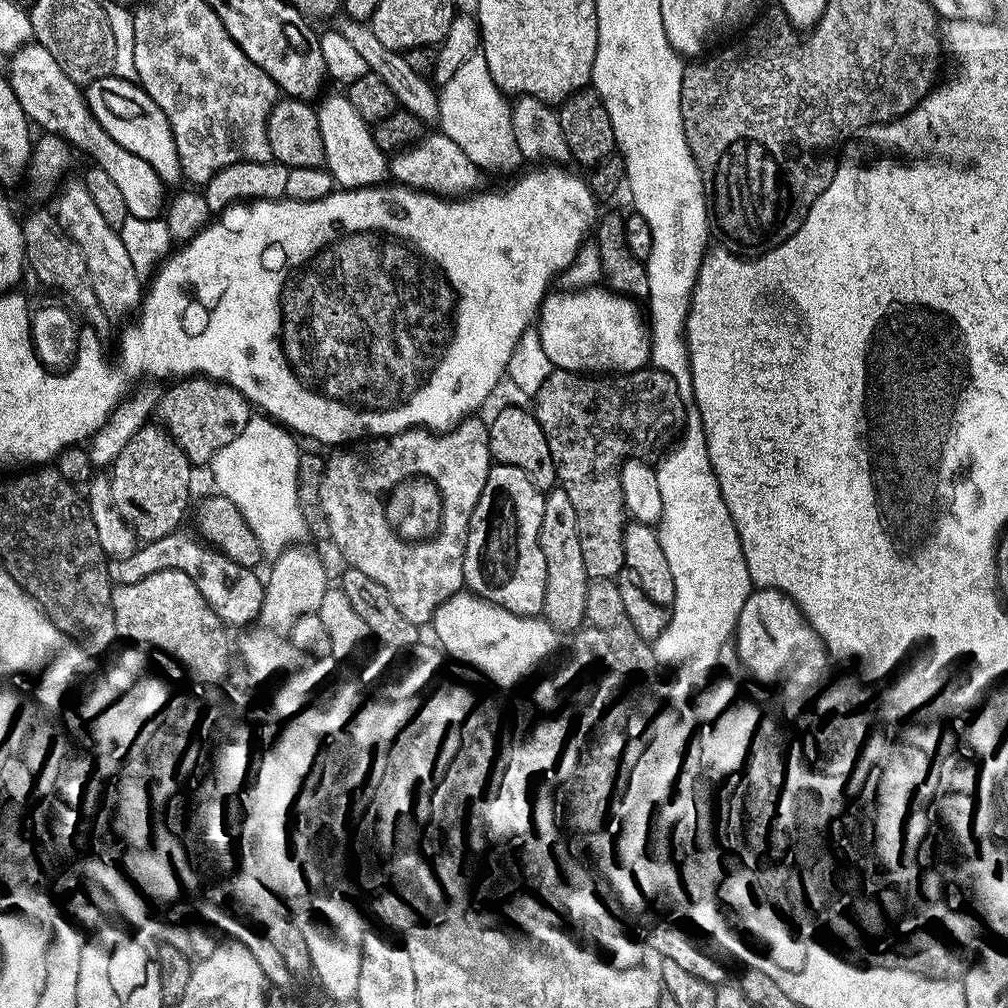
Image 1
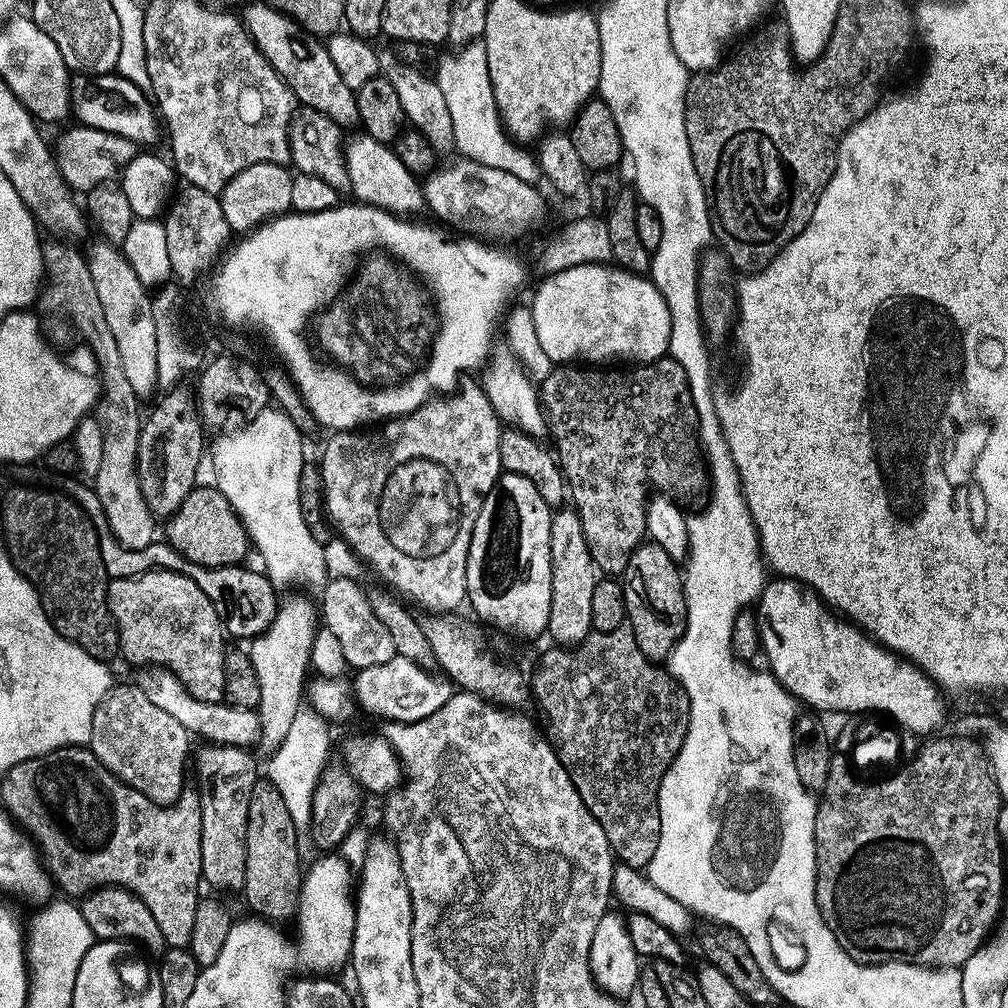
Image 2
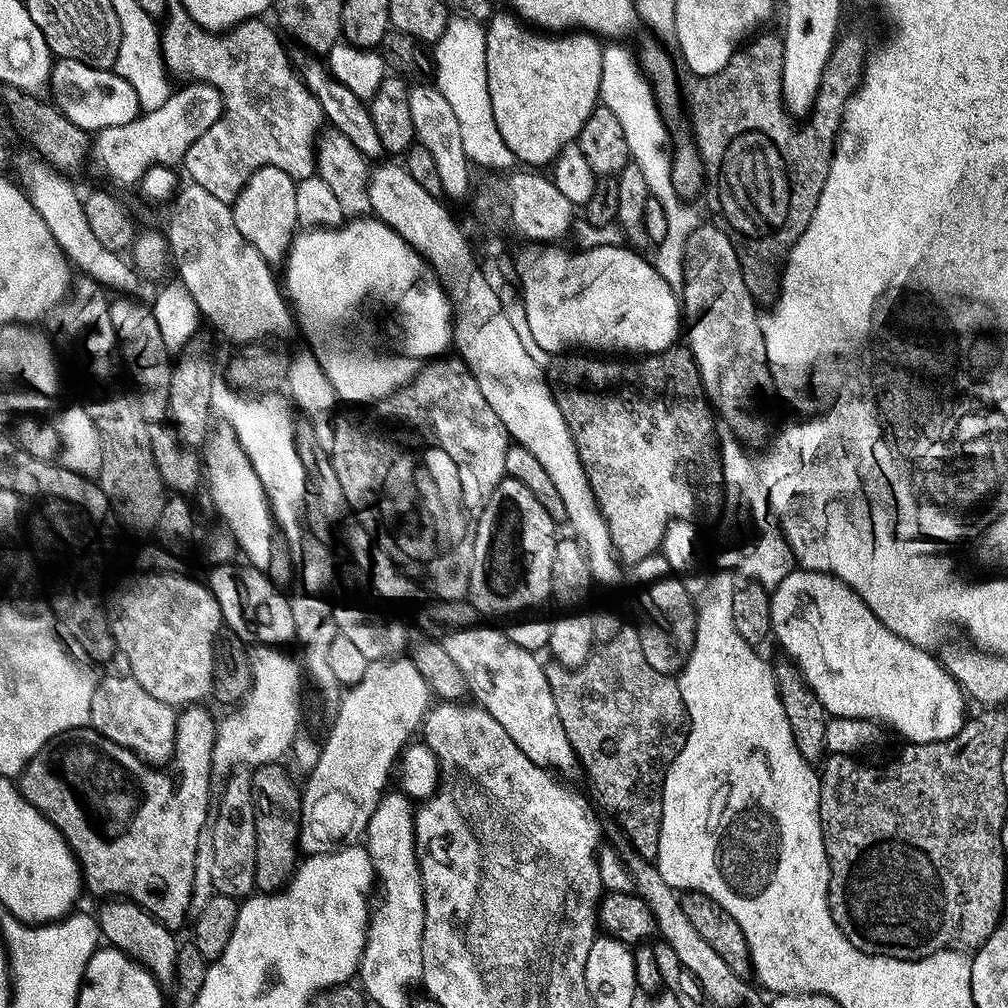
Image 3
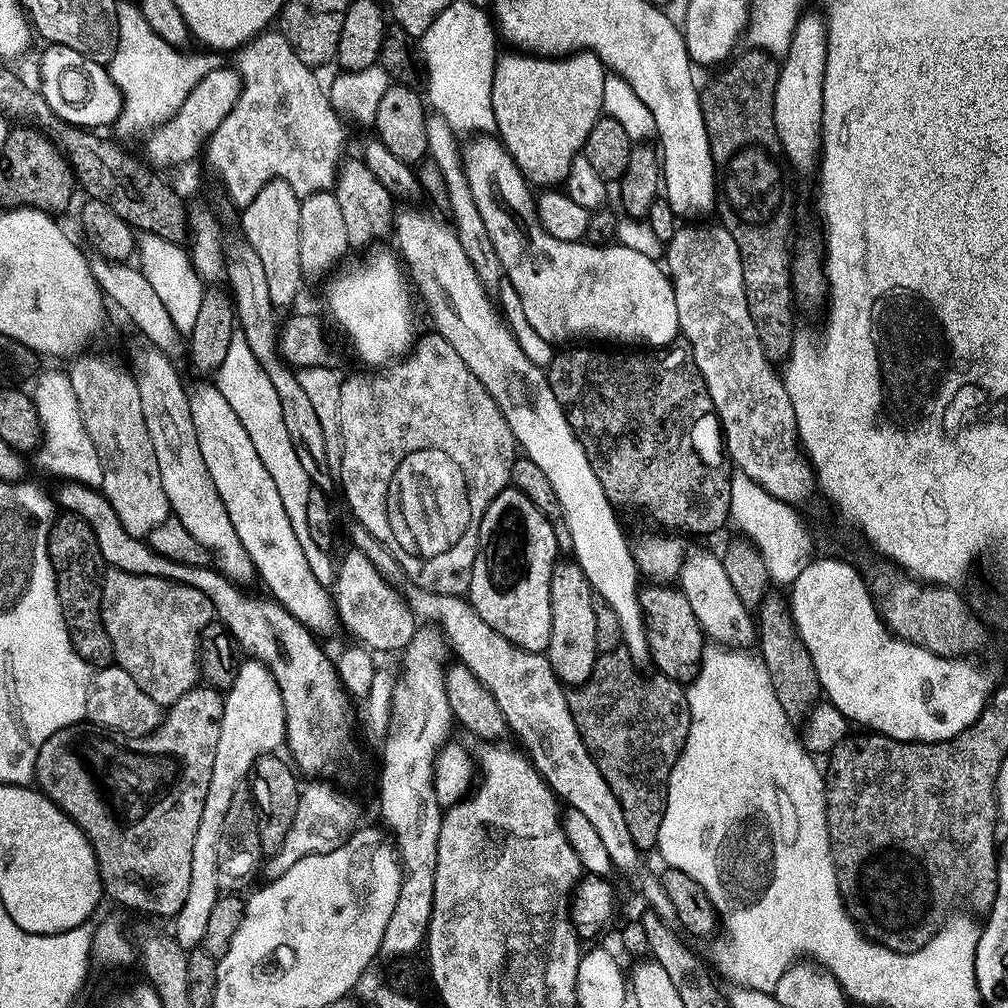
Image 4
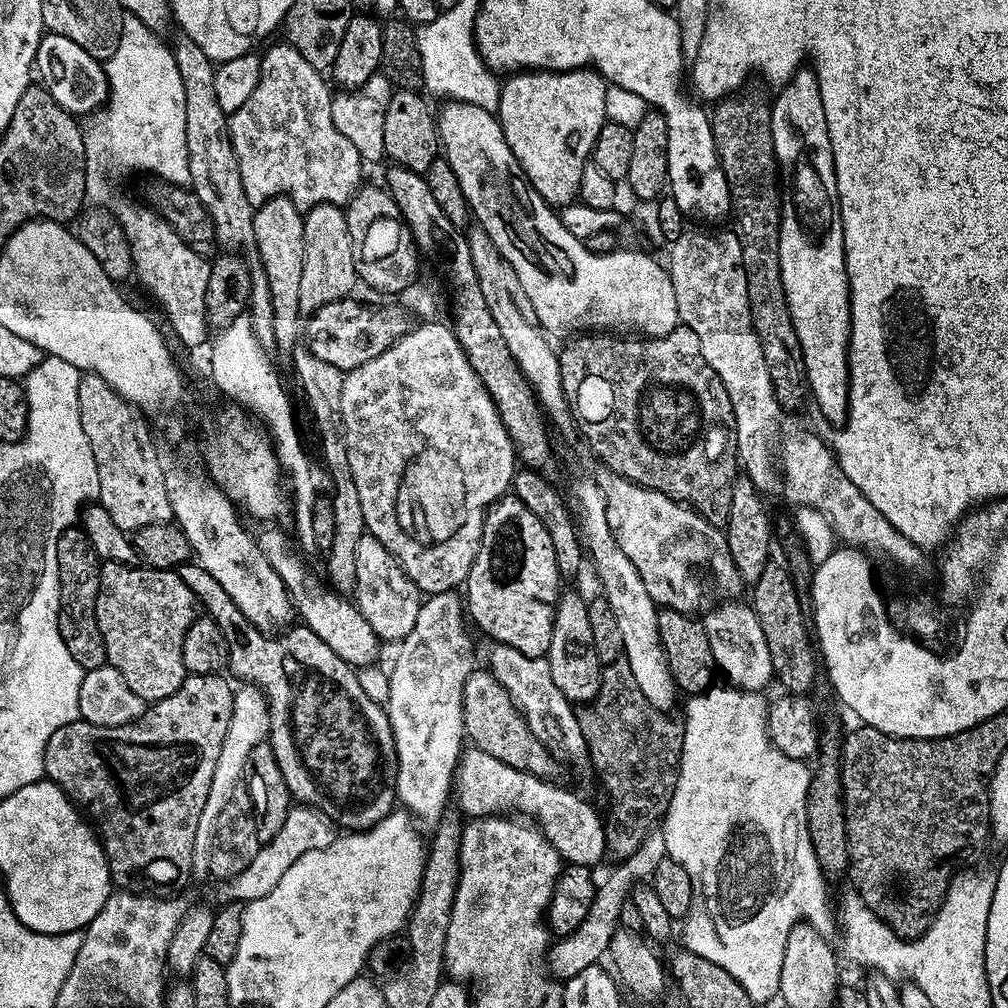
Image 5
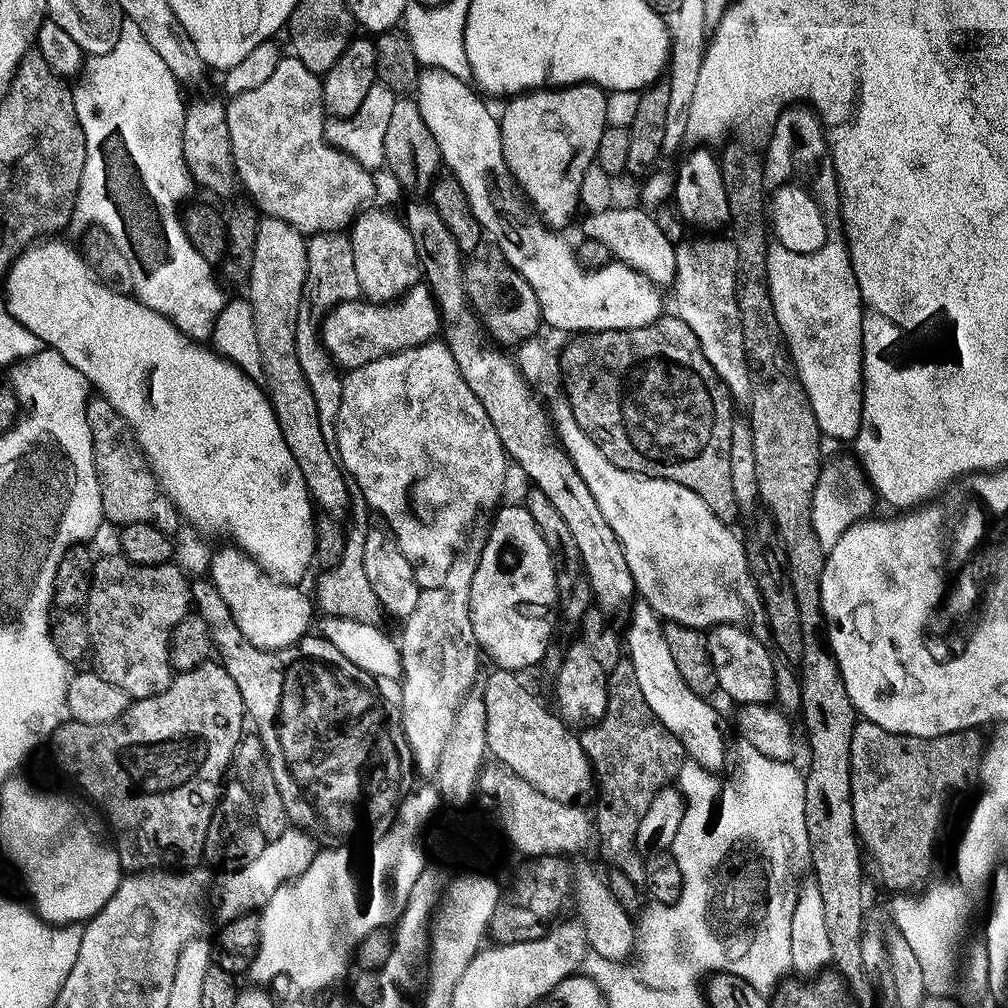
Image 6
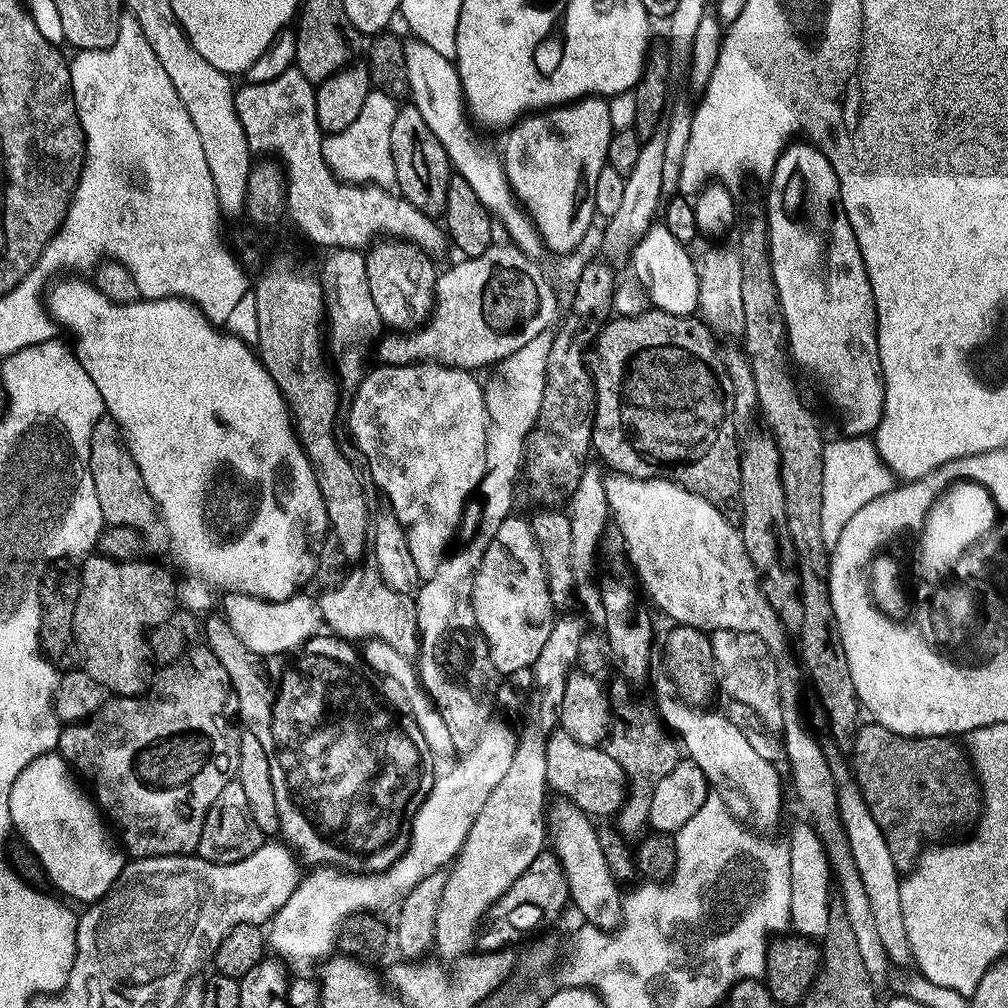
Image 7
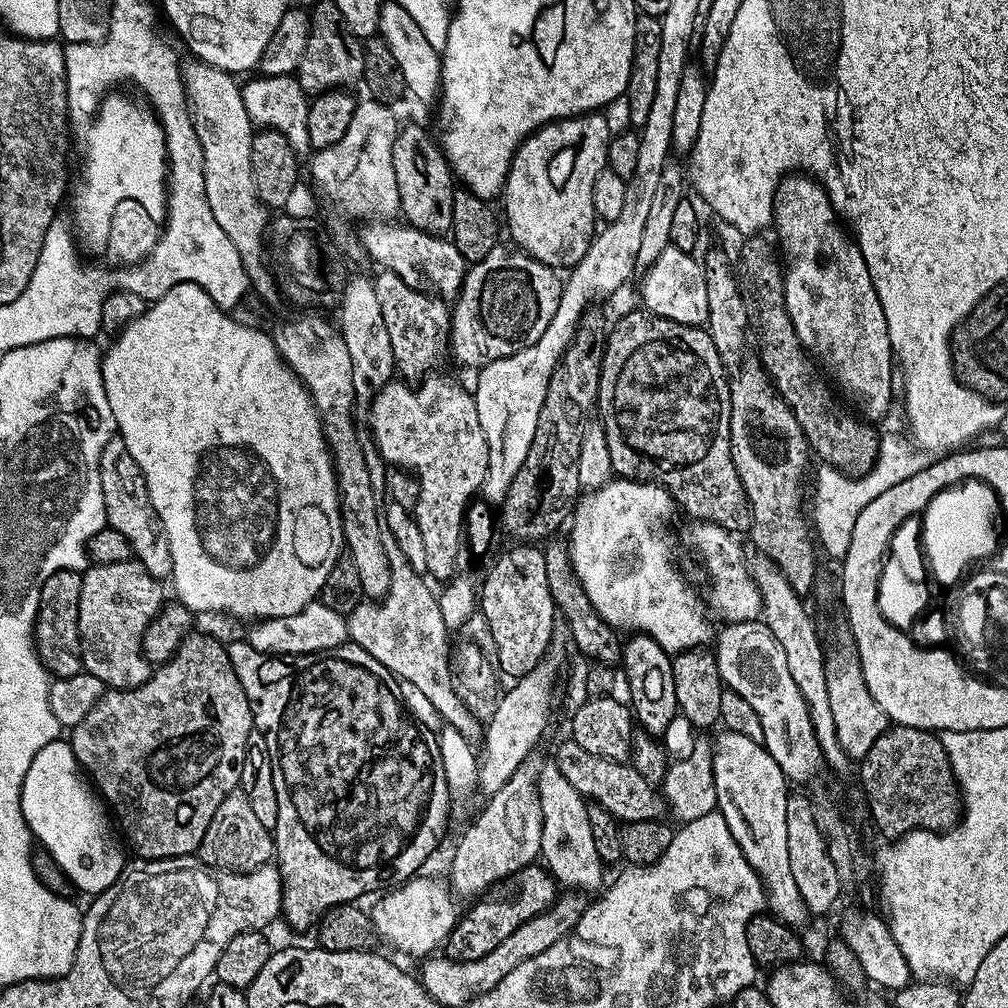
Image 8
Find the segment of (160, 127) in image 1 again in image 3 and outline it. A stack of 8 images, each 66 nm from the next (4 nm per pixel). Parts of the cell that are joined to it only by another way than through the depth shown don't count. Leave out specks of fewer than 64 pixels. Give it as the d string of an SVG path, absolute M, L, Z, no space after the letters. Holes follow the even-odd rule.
M57 59L52 65L50 95L58 108L70 122L95 134L104 127L120 126L141 115L138 94L126 78L106 68L86 66L86 62Z

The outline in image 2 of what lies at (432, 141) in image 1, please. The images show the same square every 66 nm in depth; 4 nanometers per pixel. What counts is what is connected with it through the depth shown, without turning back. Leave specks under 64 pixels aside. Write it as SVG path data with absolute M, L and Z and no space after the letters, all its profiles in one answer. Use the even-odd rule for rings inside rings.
M456 158L453 164L442 164L423 177L424 203L430 212L432 208L438 219L460 228L456 230L485 237L516 236L543 218L544 196L537 185L527 184L522 178L514 178L514 174L506 174L506 170L494 170L494 166L482 166L482 162L473 160Z

